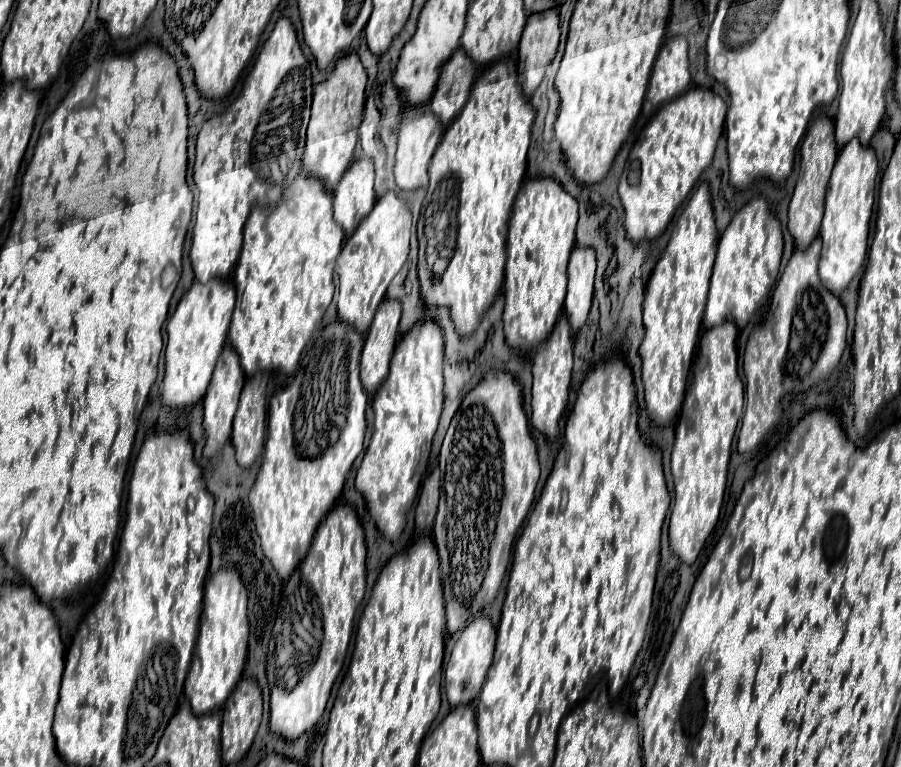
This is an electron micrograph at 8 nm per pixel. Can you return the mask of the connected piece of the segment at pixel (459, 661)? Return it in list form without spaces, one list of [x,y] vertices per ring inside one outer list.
[[[476,617],[460,635],[456,641],[450,661],[444,671],[444,689],[450,707],[466,705],[470,703],[482,689],[486,673],[492,665],[492,655],[494,655],[494,641],[496,641],[496,629],[488,617]]]

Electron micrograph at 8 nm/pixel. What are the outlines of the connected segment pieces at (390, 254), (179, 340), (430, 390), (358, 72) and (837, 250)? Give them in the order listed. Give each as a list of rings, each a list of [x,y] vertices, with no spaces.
[[[394,191],[378,197],[372,213],[360,221],[360,229],[344,243],[342,253],[336,261],[336,271],[340,279],[338,293],[338,317],[352,325],[358,333],[366,333],[372,317],[384,299],[386,287],[394,275],[402,269],[410,251],[410,225],[412,215],[408,201],[398,197]]]
[[[212,279],[206,285],[194,283],[190,291],[180,299],[174,315],[166,325],[168,345],[166,345],[166,377],[162,383],[162,403],[174,409],[192,407],[198,403],[210,383],[216,359],[226,341],[232,309],[234,309],[236,289],[234,283]]]
[[[416,323],[396,345],[390,361],[390,373],[372,399],[374,431],[356,475],[356,487],[366,497],[370,517],[390,541],[400,537],[406,525],[406,511],[416,499],[428,465],[432,437],[444,403],[442,349],[442,329],[438,323]]]
[[[354,51],[338,59],[330,77],[314,87],[312,113],[306,131],[306,149],[302,163],[314,177],[324,181],[328,191],[336,189],[342,173],[348,169],[352,161],[352,153],[358,141],[358,127],[362,121],[364,89],[366,89],[366,71]]]
[[[852,139],[838,155],[830,175],[826,191],[826,209],[820,225],[822,253],[820,253],[820,281],[826,289],[840,295],[842,289],[854,279],[858,269],[864,265],[868,251],[868,229],[874,207],[874,183],[878,175],[878,161],[872,147],[862,147],[860,141]]]

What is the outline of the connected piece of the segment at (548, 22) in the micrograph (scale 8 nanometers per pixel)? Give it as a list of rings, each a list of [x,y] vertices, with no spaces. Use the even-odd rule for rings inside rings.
[[[550,9],[548,13],[534,13],[528,17],[520,45],[518,61],[524,69],[518,69],[518,83],[526,97],[534,93],[544,77],[544,69],[556,55],[560,41],[558,11]]]

